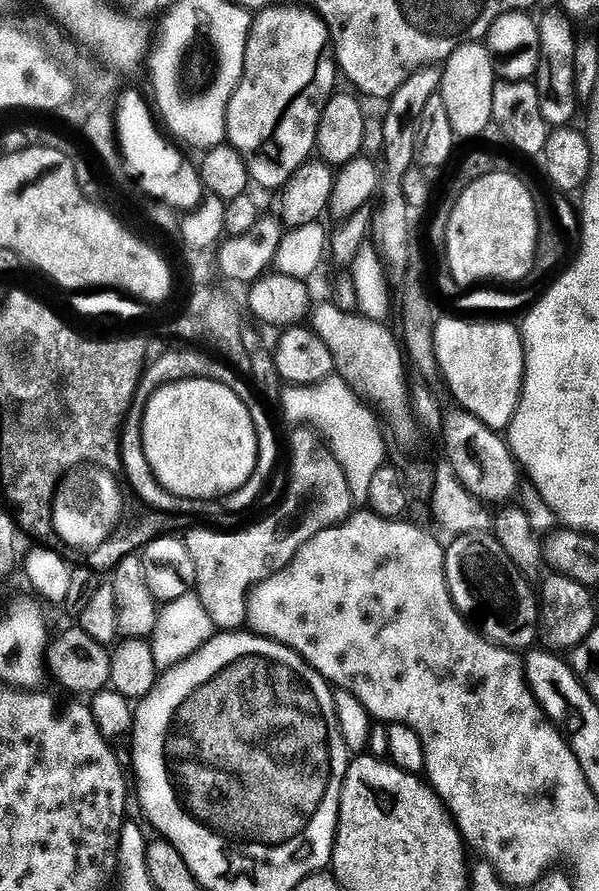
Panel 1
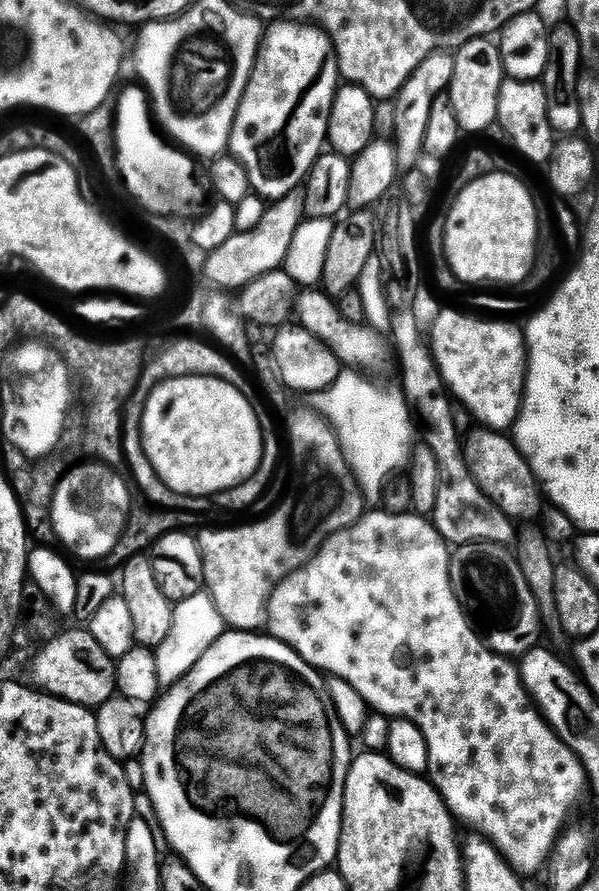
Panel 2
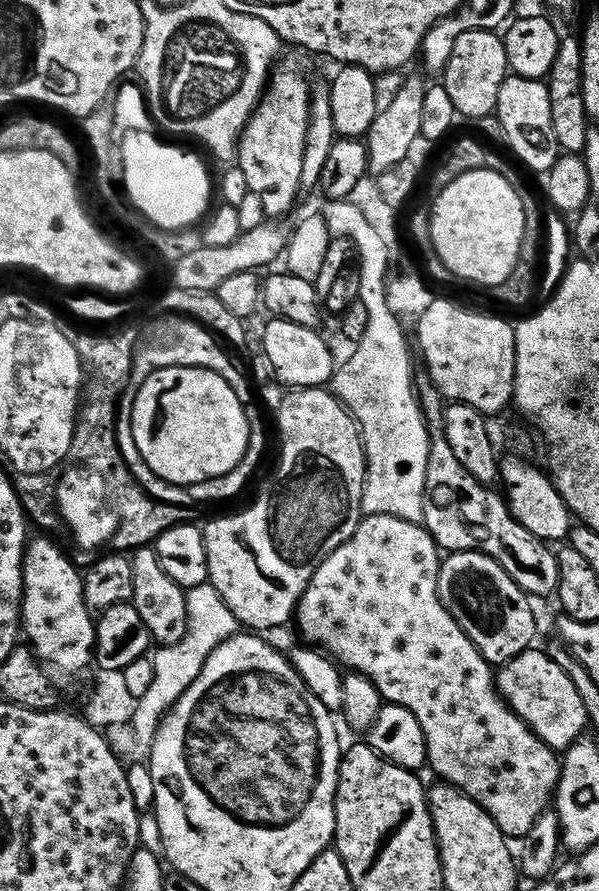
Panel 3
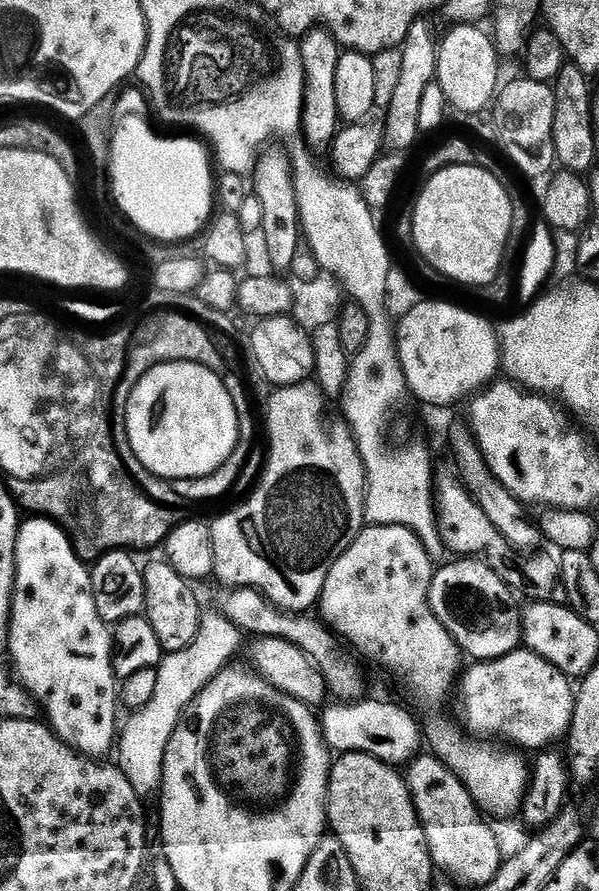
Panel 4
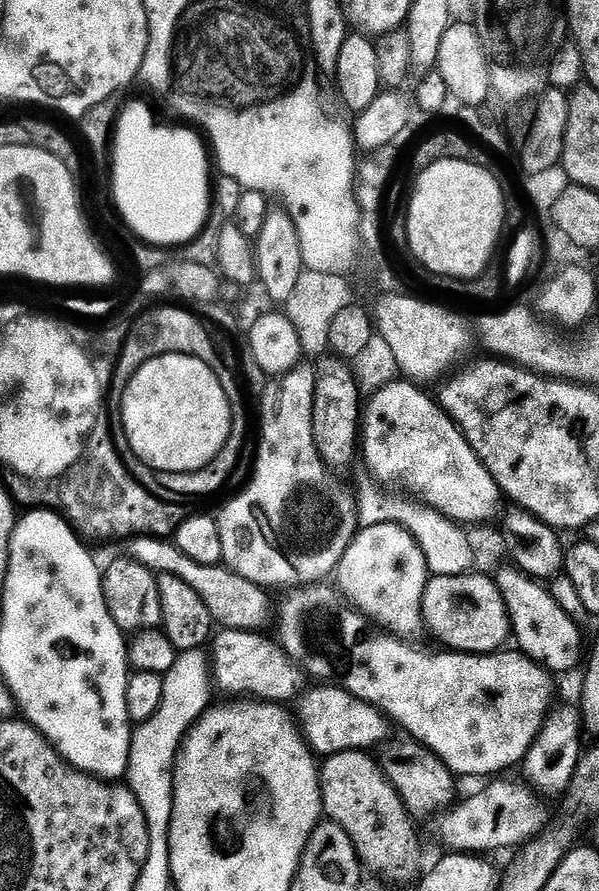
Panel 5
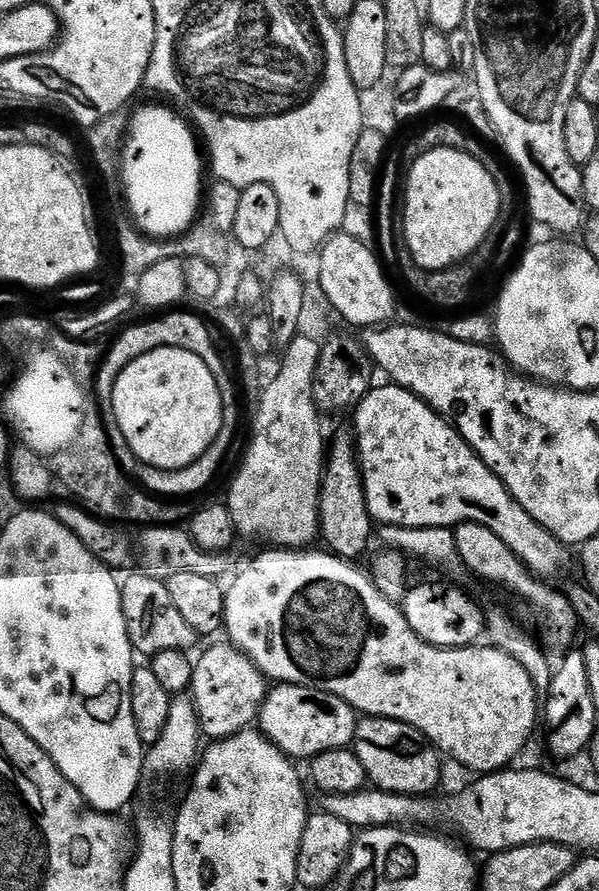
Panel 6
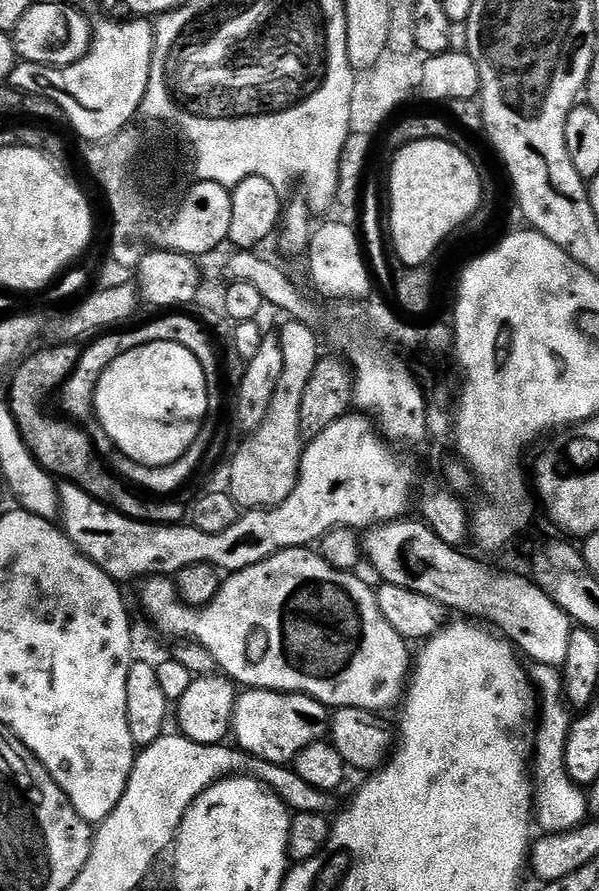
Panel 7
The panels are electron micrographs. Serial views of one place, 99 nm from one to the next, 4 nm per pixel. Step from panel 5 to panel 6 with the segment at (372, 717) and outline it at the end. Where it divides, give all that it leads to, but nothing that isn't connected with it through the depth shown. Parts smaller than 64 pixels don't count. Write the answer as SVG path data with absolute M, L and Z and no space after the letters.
M276 684L267 693L258 717L259 731L277 744L285 756L293 761L311 761L323 752L348 748L354 740L354 709L342 698L321 688L303 688L297 684Z

